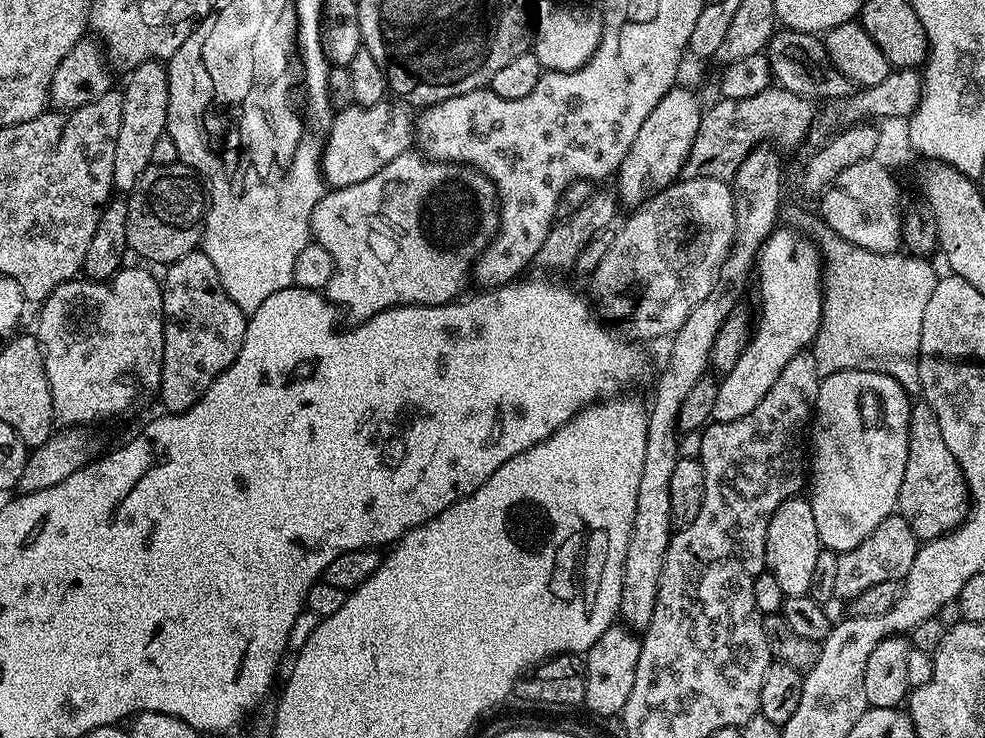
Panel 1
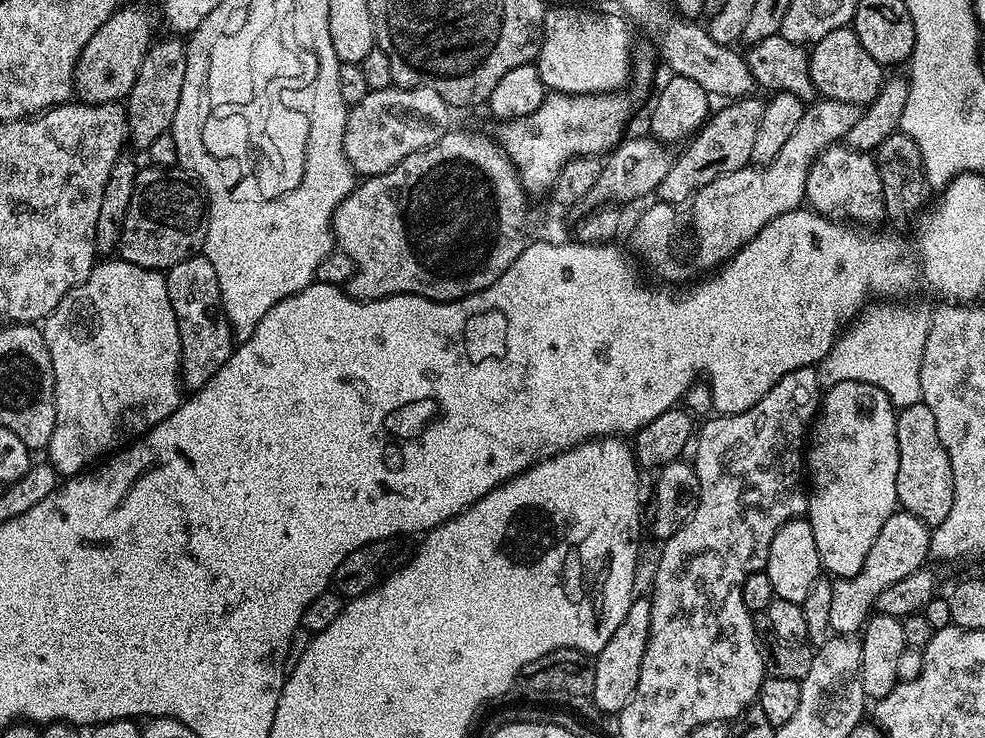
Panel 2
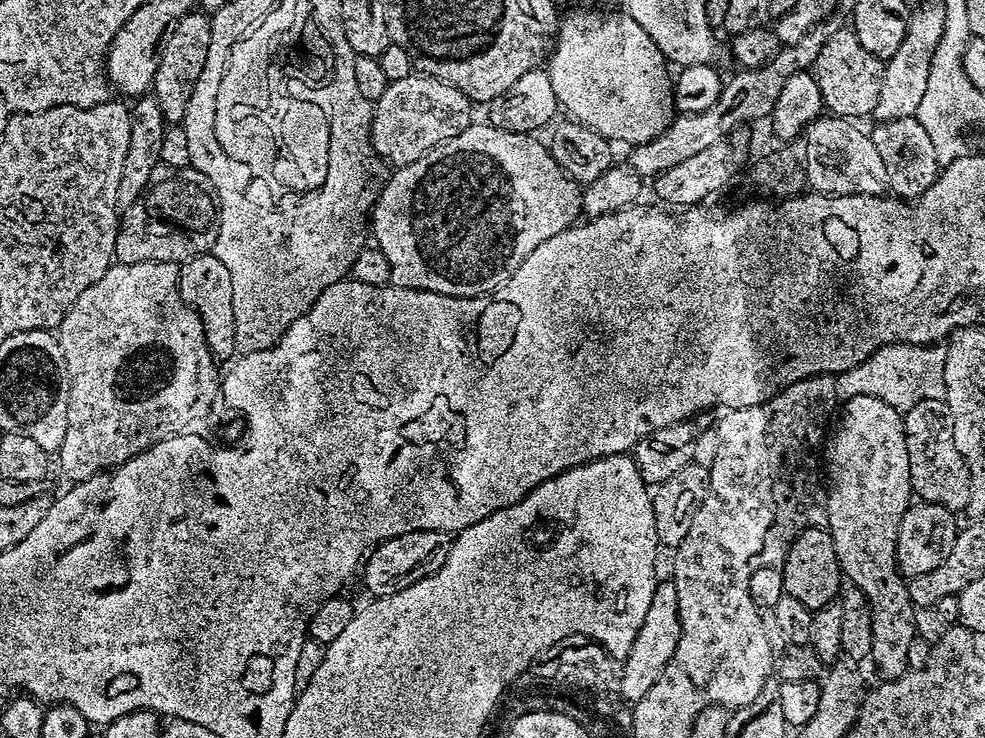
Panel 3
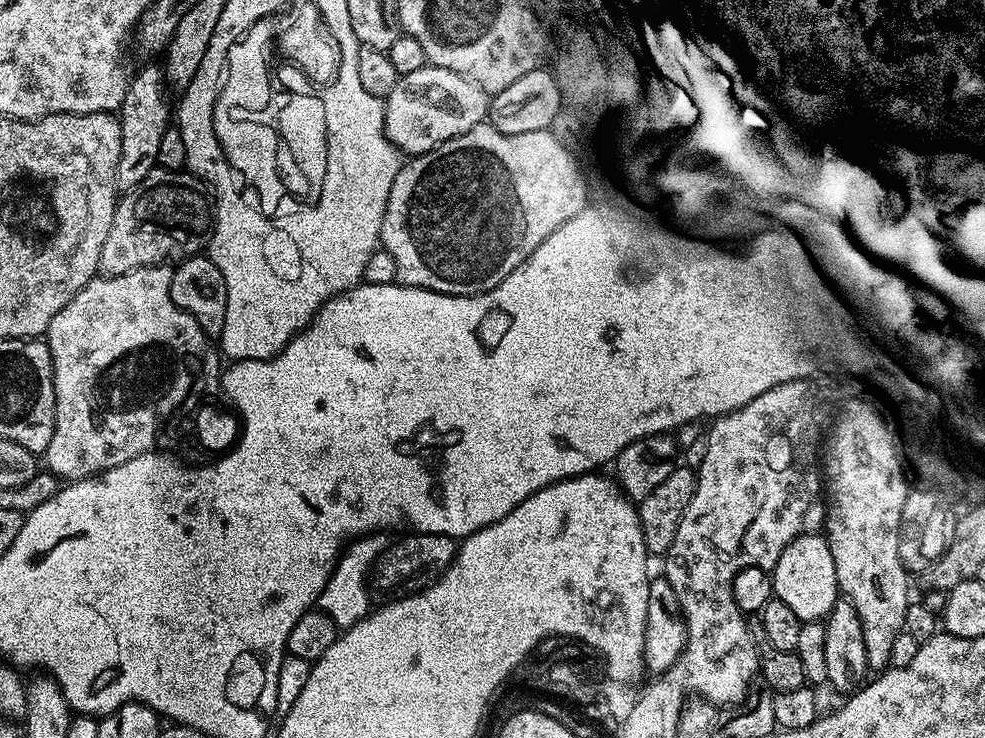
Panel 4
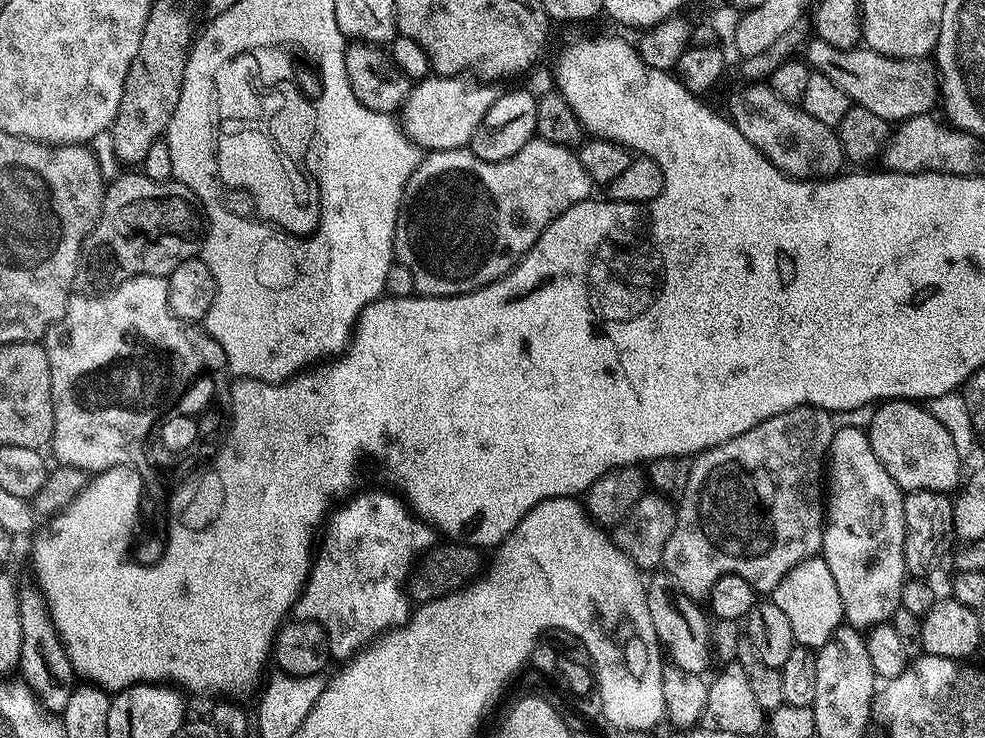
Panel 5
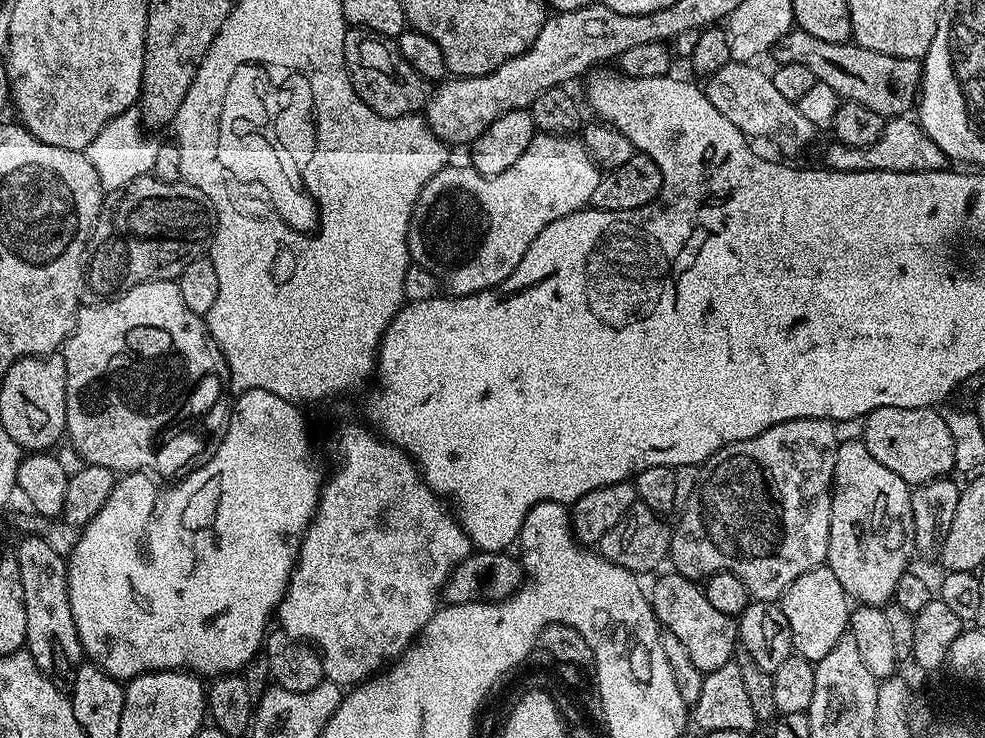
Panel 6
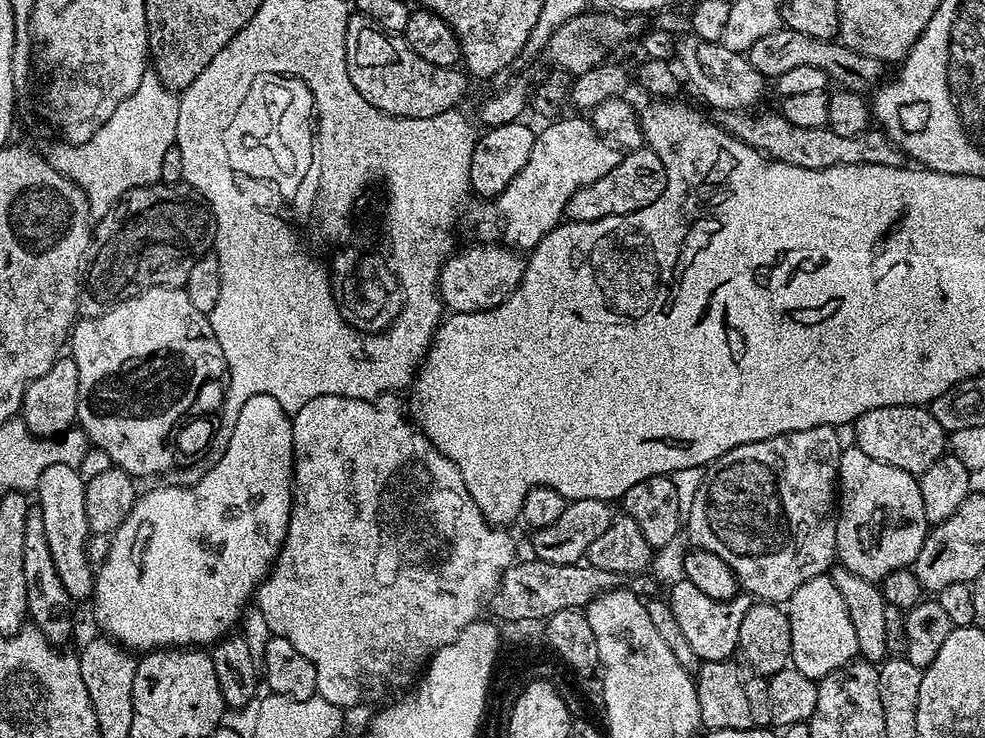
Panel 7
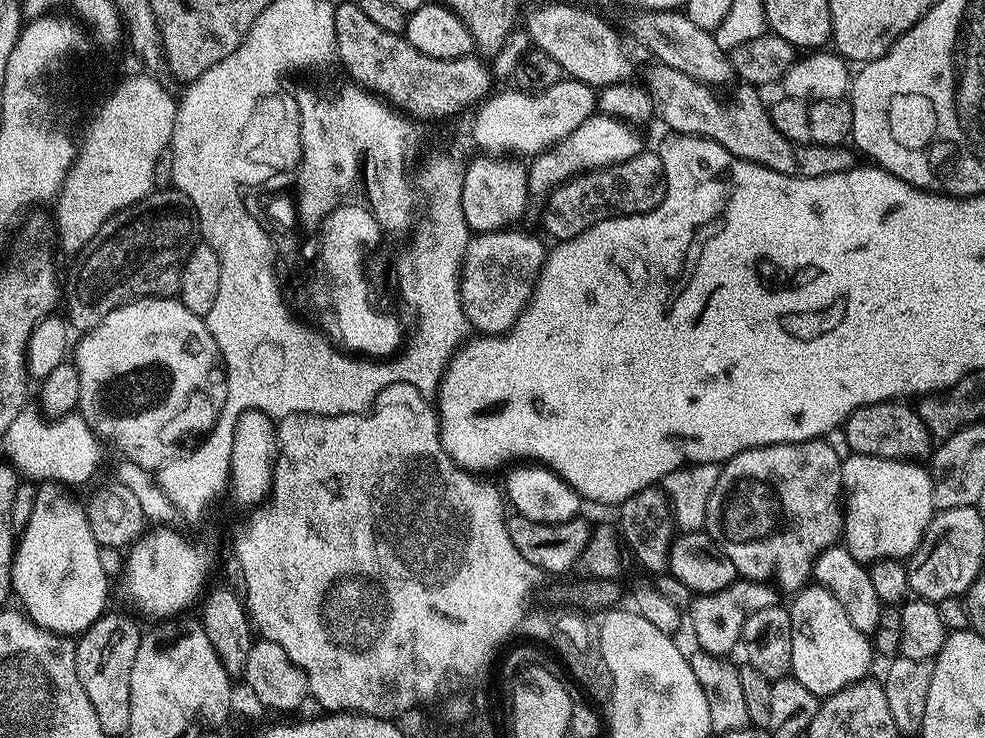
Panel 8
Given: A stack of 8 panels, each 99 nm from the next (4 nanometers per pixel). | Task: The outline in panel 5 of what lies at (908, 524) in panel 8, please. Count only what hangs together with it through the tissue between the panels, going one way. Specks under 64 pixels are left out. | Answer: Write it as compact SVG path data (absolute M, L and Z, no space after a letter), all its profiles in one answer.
M837 427L826 457L826 519L822 555L826 566L830 566L830 574L834 574L838 594L842 594L844 620L857 630L871 630L878 624L889 623L900 607L906 579L904 497L905 493L875 456L867 431L863 427Z

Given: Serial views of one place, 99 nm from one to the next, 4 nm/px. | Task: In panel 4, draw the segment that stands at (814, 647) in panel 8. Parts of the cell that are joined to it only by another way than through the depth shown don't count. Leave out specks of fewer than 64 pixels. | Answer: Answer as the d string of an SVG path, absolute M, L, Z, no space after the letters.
M820 534L797 536L771 569L775 599L786 602L802 622L820 622L832 611L840 592L838 574L834 570L834 554L830 554L827 539Z

